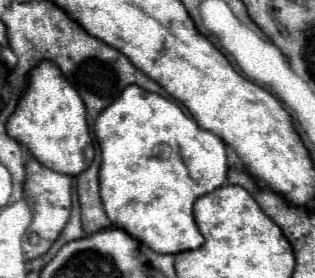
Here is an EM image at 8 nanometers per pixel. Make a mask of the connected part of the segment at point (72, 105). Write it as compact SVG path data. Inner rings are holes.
M48 60L38 62L38 66L30 70L26 92L18 100L14 114L8 118L6 130L12 138L24 144L44 166L50 166L52 170L58 170L62 174L76 176L84 172L94 158L84 102L74 86L66 80L62 70Z

